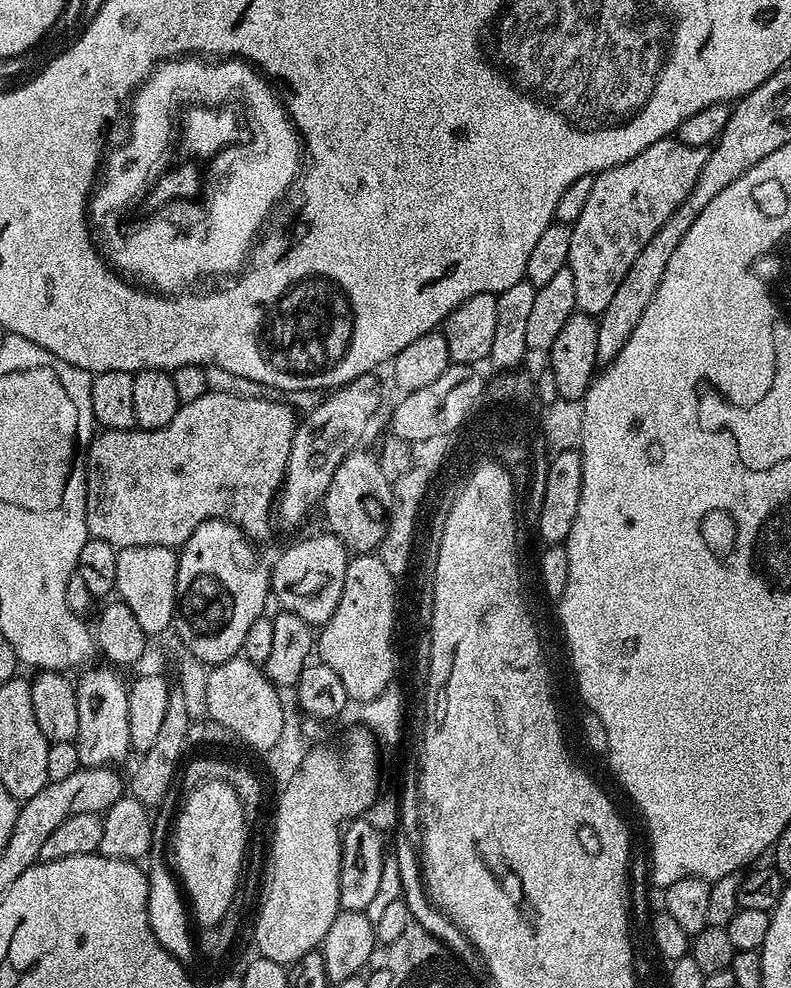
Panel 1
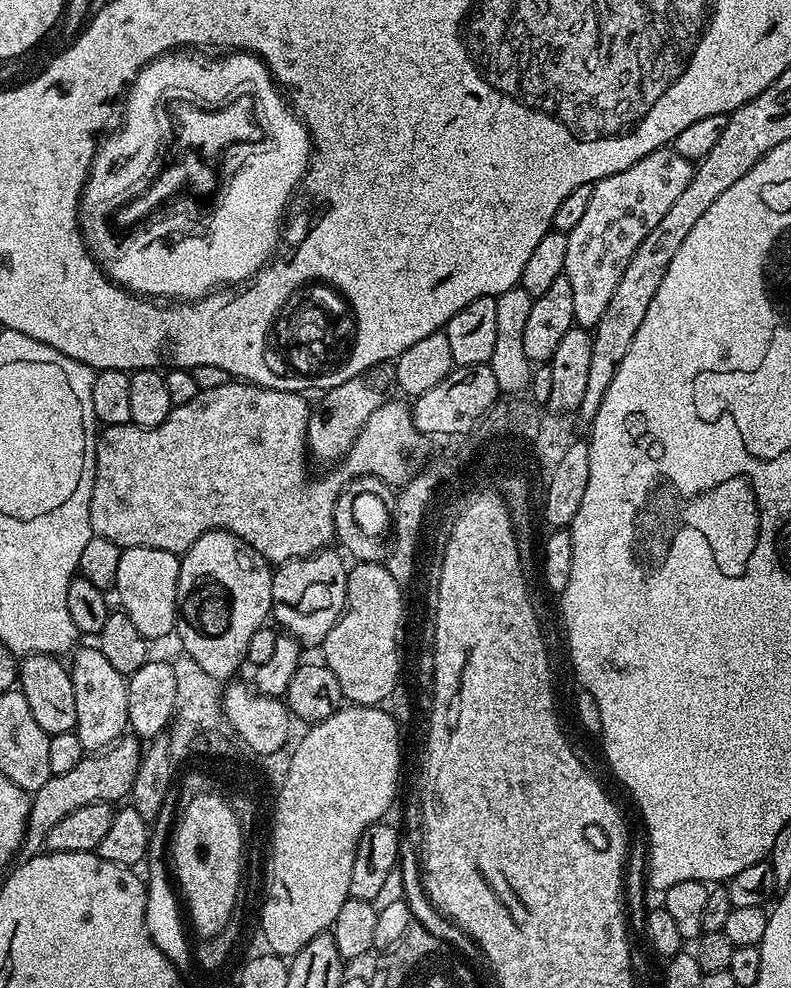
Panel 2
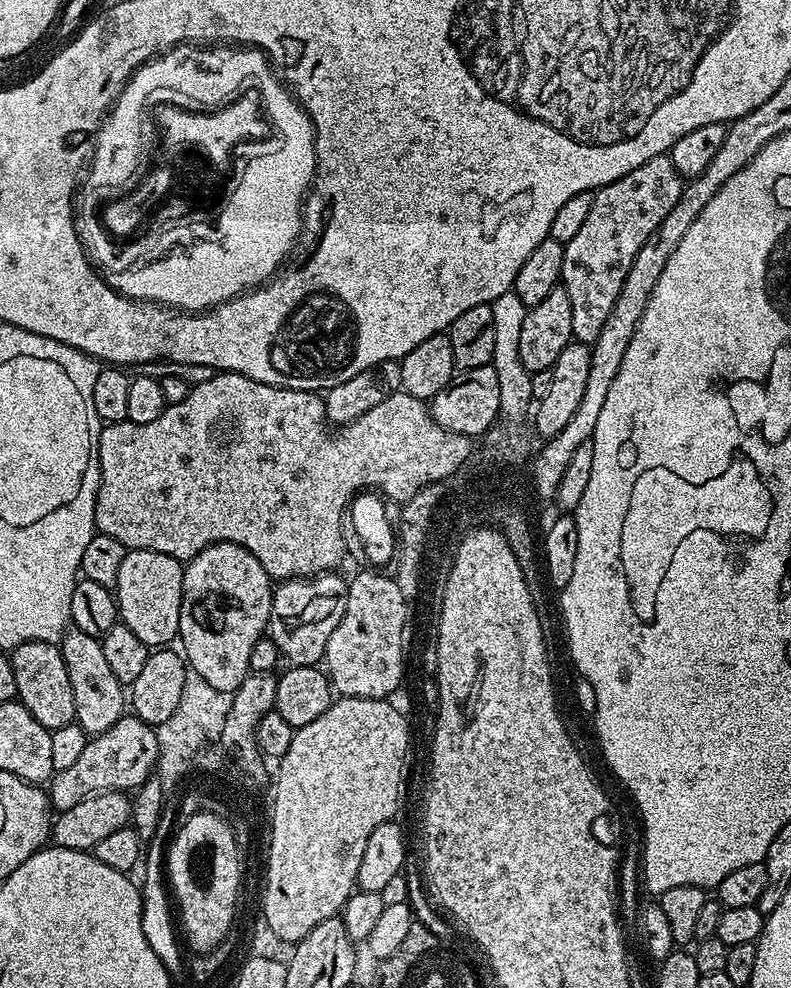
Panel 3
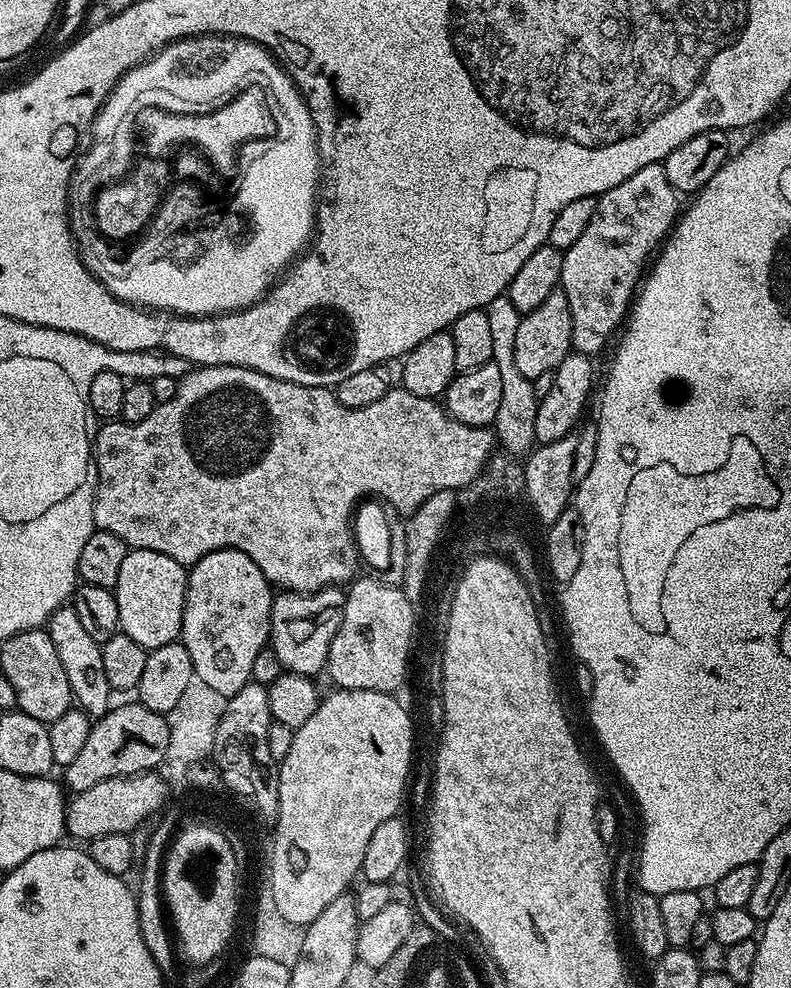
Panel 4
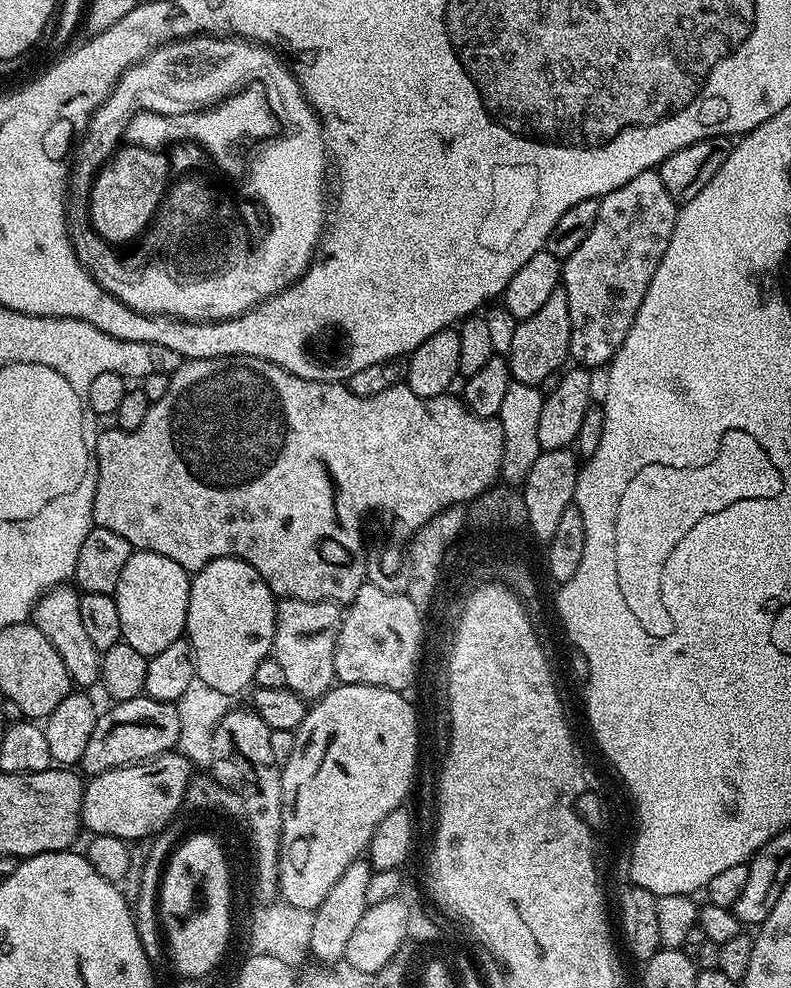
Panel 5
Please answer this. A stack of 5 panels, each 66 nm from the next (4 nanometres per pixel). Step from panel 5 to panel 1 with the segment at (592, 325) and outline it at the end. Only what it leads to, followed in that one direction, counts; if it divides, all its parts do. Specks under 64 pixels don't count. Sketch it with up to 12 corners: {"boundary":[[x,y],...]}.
{"boundary":[[669,138],[595,173],[571,225],[576,307],[599,317],[682,206],[708,148]]}

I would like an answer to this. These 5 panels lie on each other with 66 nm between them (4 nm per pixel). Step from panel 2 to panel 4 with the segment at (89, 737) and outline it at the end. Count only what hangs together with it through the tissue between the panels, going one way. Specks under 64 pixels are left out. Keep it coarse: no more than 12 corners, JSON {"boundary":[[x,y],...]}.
{"boundary":[[72,606],[46,625],[73,701],[103,716],[114,690],[102,644]]}

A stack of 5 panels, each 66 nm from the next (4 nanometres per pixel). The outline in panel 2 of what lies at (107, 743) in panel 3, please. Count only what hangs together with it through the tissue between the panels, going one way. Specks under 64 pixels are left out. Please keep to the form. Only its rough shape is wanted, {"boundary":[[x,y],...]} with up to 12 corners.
{"boundary":[[125,734],[31,793],[22,852],[74,810],[120,802],[142,744]]}

